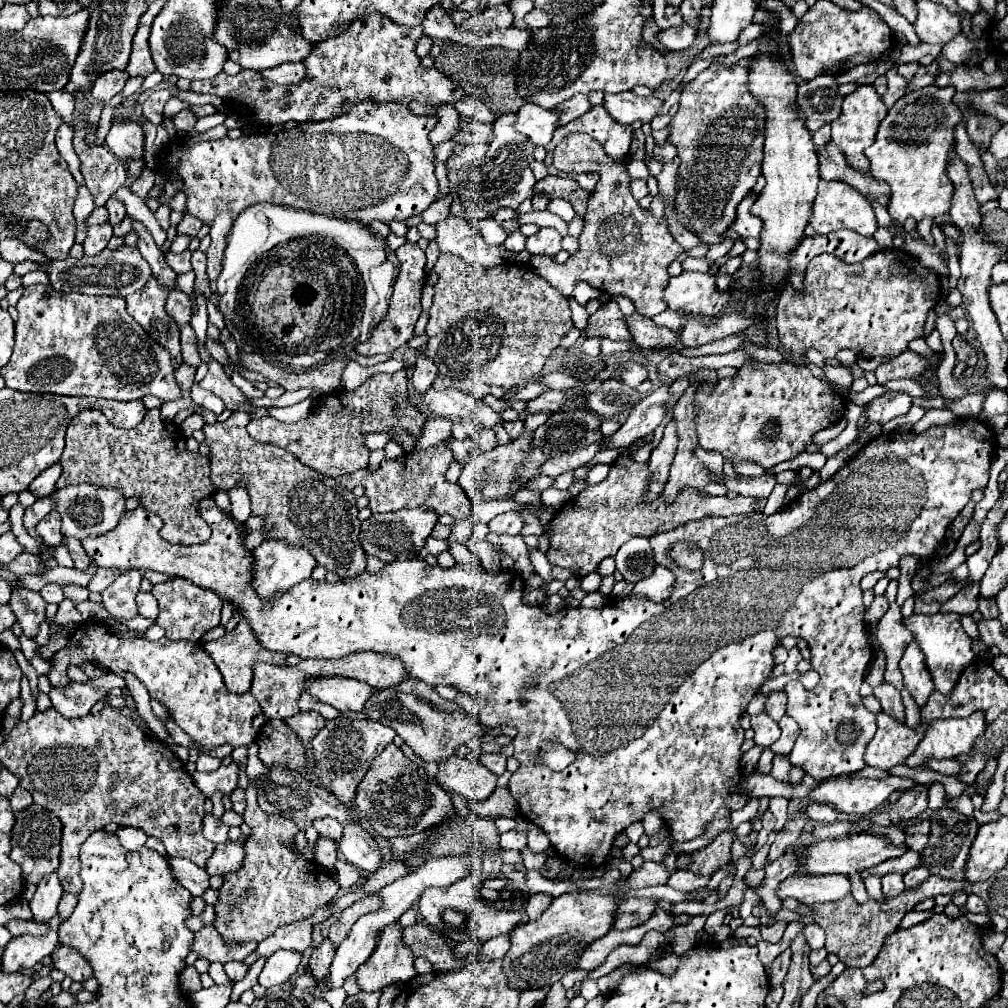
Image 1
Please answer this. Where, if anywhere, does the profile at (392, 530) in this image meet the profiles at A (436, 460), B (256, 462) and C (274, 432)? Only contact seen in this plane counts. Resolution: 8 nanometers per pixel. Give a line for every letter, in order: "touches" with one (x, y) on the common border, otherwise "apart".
A: touches (409, 508)
B: touches (359, 540)
C: apart

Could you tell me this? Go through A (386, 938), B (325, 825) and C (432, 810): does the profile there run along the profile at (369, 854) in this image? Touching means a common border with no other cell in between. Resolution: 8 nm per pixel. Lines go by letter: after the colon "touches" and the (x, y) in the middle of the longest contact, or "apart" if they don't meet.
A: apart
B: touches (342, 834)
C: touches (368, 830)

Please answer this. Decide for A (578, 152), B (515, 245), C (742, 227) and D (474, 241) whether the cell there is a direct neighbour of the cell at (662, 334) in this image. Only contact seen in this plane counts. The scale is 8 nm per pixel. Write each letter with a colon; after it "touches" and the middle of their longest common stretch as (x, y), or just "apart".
A: touches (644, 315)
B: apart
C: apart
D: apart

